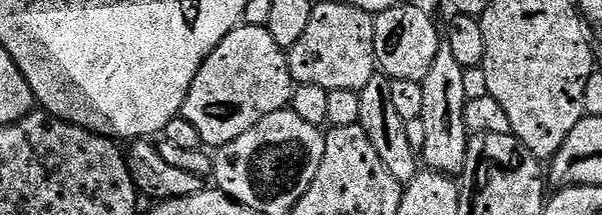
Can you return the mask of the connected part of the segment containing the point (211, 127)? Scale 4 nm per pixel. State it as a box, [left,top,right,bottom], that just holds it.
[182,24,294,147]

